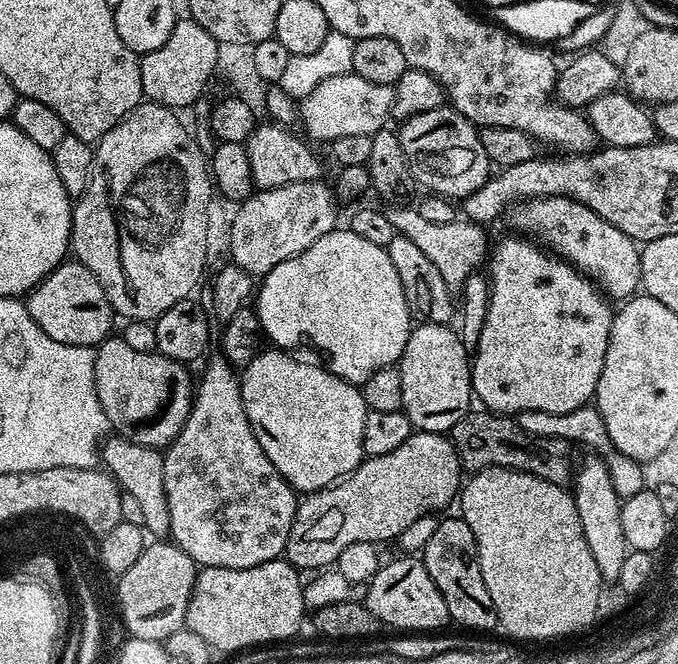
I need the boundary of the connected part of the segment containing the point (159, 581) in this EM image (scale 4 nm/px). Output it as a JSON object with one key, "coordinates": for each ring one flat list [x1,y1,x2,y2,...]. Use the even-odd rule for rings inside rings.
{"coordinates":[[175,542,152,543,144,547,138,562,134,562,134,566,130,566,130,570,118,578,120,612,124,615,129,637,162,642,174,634,174,630,185,627,198,566]]}

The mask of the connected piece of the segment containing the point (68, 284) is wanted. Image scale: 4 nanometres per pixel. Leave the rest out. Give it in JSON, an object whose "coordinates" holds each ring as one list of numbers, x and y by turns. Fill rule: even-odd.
{"coordinates":[[59,264,41,284,27,293,26,303,30,318,34,318,34,322,38,322,38,326,50,334,54,342,87,348,109,339,111,332,108,331,112,328,112,320,114,321,112,304,106,298,98,278,85,264]]}

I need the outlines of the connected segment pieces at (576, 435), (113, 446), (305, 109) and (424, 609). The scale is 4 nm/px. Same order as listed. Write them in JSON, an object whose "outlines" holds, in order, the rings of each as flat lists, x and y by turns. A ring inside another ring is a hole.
{"outlines":[[[584,405,566,415,558,415,556,412,548,411,520,411,514,419,522,430,534,434,536,437,561,437,569,443,578,444,580,442,590,447,588,449,602,457,604,465,610,471,614,490,622,500,633,497,634,494,645,489,643,465,616,450,609,437,609,432,605,428,605,420,601,418,600,412,593,405]],[[108,438,103,441,98,452,104,460,103,467,109,476,120,485,123,491,132,495,142,509,143,527,153,537,164,538,170,532,170,506,166,502,166,482,164,481,164,452,159,448,142,446,123,438],[152,531,152,532,151,532]],[[351,72,324,79,310,95,301,99,299,115,301,125,304,124,307,137,311,141,331,142,351,134,371,136,385,127,394,105,395,89,391,85,368,82]],[[404,554,401,560,392,560,381,563,380,569,372,575,366,585,368,593,362,596,363,603,375,614,381,625,389,624,392,630,403,630,408,634,432,634,445,623,449,623,450,617,446,610,446,598,434,586,434,578,426,570,423,559,412,554]]]}

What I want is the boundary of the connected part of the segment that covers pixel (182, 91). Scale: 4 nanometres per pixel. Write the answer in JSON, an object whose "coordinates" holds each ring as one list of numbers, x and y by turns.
{"coordinates":[[191,18,177,19,174,30,170,30,170,38,158,46,158,50,150,50,140,56,140,73,142,74,142,90,151,103,161,104,173,110,188,108,204,92,204,87,212,80,212,71,217,71,218,44,212,35,198,22]]}

